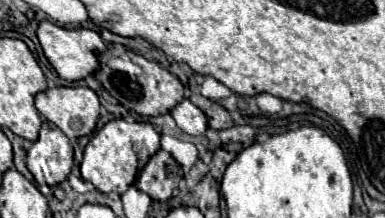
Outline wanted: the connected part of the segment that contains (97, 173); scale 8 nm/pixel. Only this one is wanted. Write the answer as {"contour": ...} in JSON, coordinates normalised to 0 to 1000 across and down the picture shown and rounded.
{"contour":[[[286,550],[249,624],[229,651],[218,688],[218,734],[208,752],[213,817],[239,835],[260,881],[301,881],[322,890],[348,835],[358,789],[379,761],[379,743],[416,688],[416,615],[384,560],[332,569],[322,550]]]}

